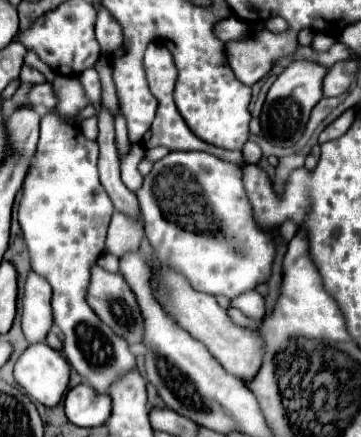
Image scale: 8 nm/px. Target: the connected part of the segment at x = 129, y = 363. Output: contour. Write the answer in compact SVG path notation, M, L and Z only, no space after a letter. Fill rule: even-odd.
M46 114L42 118L40 126L40 140L36 154L32 158L32 166L28 168L28 174L22 184L22 200L18 206L18 222L24 232L24 242L30 252L30 264L32 270L46 276L46 280L52 286L52 316L54 324L62 330L64 338L64 356L70 362L70 366L82 376L82 384L94 388L96 394L108 394L112 382L122 378L122 374L128 374L136 368L136 358L128 348L128 342L116 334L110 326L106 326L94 310L86 304L86 286L90 280L90 266L98 260L98 256L104 252L106 242L106 230L108 222L114 214L114 206L110 198L106 196L106 190L102 188L98 180L98 144L82 136L78 126L70 126L62 122L62 118L54 114ZM100 350L106 352L106 362L100 366Z

